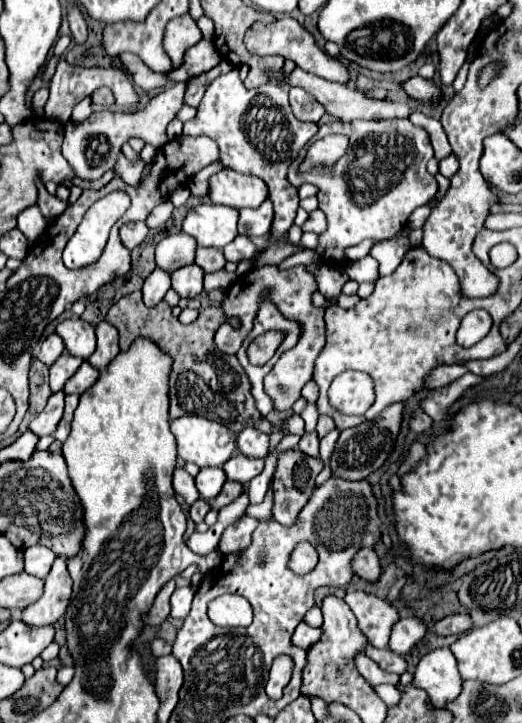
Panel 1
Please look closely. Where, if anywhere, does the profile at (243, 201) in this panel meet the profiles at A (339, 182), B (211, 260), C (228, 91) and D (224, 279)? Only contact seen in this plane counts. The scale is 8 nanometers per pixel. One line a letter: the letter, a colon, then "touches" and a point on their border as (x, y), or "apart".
A: apart
B: apart
C: touches (253, 175)
D: apart

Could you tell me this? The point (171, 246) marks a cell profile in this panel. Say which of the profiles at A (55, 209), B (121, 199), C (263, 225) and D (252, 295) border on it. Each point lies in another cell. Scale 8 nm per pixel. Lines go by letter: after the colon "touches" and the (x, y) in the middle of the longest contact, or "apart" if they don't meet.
A: apart
B: apart
C: apart
D: apart

